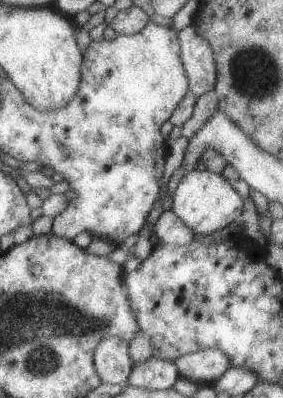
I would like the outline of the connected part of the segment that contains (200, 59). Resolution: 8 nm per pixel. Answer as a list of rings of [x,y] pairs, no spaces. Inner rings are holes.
[[[194,25],[179,31],[178,40],[180,43],[180,58],[188,79],[189,92],[199,98],[207,92],[214,90],[216,86],[218,75],[213,50],[208,41],[197,33]]]

